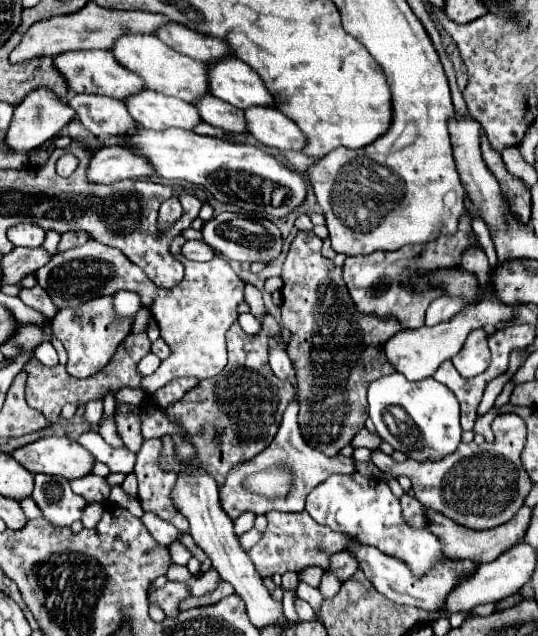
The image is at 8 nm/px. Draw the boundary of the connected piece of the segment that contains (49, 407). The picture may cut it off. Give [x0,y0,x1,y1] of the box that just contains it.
[24,332,150,422]

